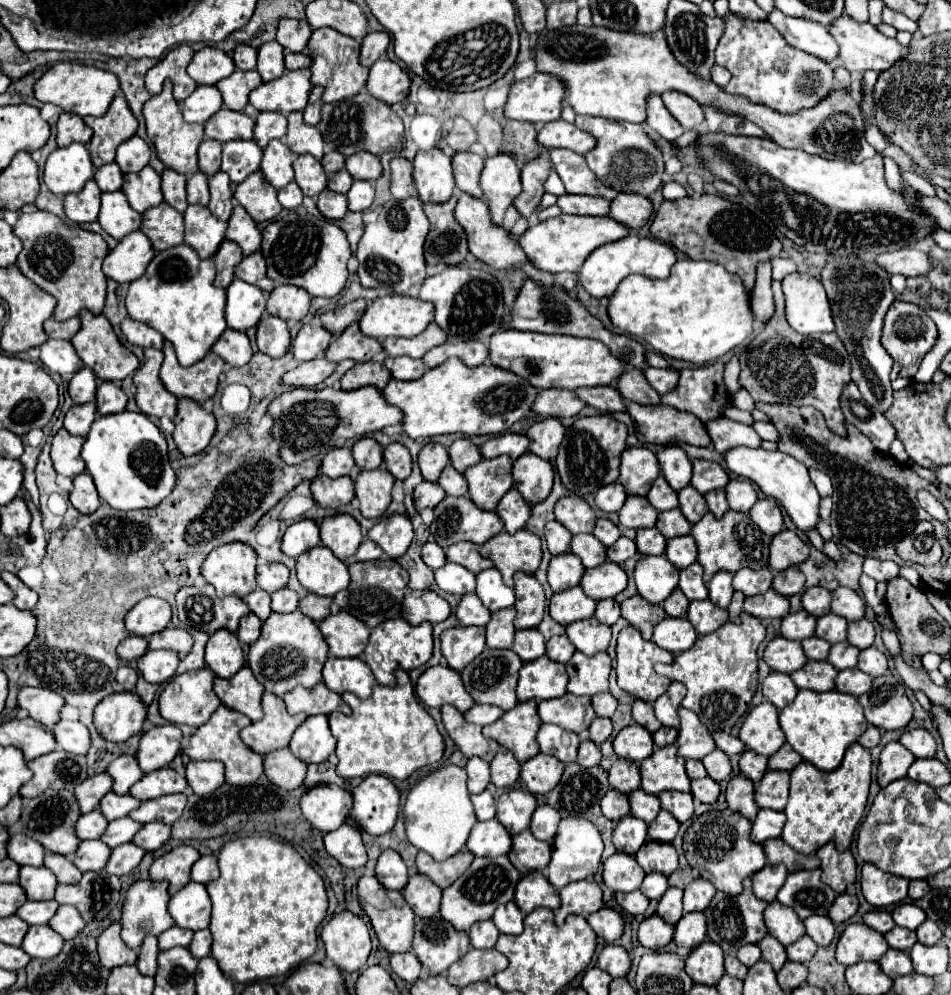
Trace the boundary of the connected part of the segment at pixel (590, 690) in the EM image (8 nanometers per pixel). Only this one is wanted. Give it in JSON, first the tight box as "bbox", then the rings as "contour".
{"bbox":[565,652,611,698],"contour":[[[575,652],[575,656],[571,656],[571,660],[565,666],[569,674],[567,692],[591,698],[599,692],[609,690],[611,658],[607,652],[597,652],[593,656]]]}

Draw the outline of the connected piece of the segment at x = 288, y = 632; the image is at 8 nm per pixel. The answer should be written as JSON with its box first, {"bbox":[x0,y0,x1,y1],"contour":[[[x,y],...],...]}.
{"bbox":[249,610,327,696],"contour":[[[299,610],[291,614],[271,612],[271,616],[263,622],[259,640],[255,640],[249,648],[249,666],[265,690],[283,696],[299,684],[313,688],[321,682],[321,668],[327,660],[327,650],[327,642],[311,618],[303,616]]]}

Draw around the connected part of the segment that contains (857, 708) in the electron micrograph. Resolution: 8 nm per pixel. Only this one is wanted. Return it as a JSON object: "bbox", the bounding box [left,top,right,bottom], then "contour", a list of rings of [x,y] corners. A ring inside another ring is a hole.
{"bbox":[779,690,867,770],"contour":[[[799,690],[795,700],[781,710],[779,724],[793,750],[821,770],[835,770],[843,760],[845,750],[857,742],[857,738],[867,728],[863,706],[857,702],[857,698],[851,694],[841,694],[837,690]]]}

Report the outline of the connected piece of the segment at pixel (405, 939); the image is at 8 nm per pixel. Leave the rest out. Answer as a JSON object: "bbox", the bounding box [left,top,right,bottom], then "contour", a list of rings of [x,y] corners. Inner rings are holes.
{"bbox":[357,874,415,954],"contour":[[[363,874],[359,878],[359,882],[357,882],[357,896],[359,896],[359,902],[361,902],[363,910],[365,910],[365,914],[371,918],[371,926],[373,926],[373,930],[375,930],[381,946],[389,954],[407,952],[409,946],[411,946],[411,940],[413,940],[415,914],[409,908],[409,904],[405,902],[403,894],[401,892],[395,892],[395,890],[383,888],[373,874]]]}

